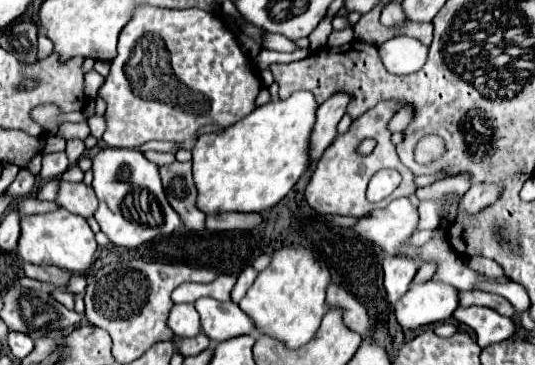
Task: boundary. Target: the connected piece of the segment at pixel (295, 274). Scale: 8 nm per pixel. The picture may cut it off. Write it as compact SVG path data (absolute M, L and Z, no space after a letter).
M282 247L274 251L270 267L256 277L254 285L238 305L252 319L258 333L282 341L288 349L298 349L306 345L320 327L326 313L324 299L328 283L330 273L320 267L310 249Z

